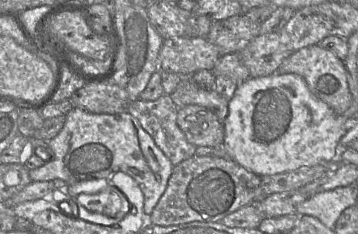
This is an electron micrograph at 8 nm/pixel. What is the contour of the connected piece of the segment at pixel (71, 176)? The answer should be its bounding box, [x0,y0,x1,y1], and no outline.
[30,107,174,217]

